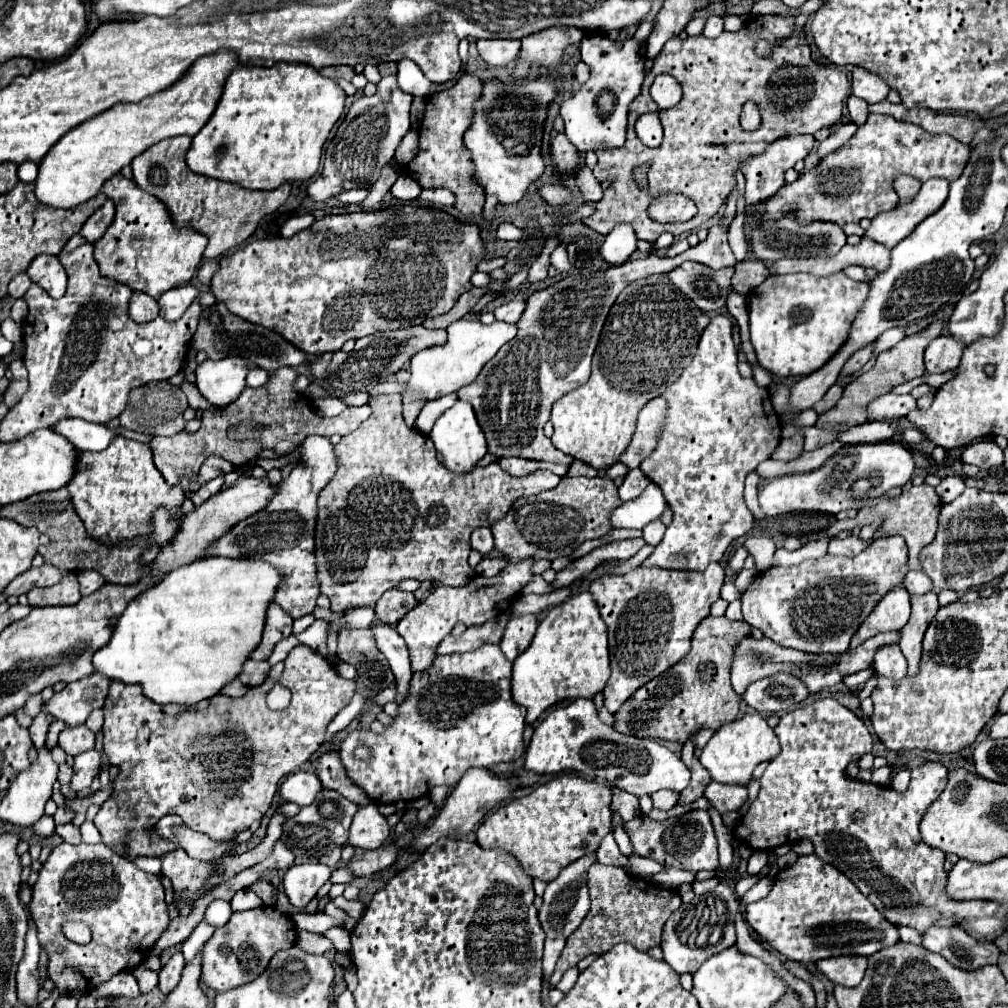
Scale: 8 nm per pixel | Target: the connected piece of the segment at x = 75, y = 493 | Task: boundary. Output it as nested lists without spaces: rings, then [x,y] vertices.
[[[116,435],[104,451],[80,451],[76,473],[66,489],[70,491],[72,505],[88,535],[106,545],[148,535],[148,521],[154,509],[160,505],[178,507],[184,499],[184,491],[180,487],[170,487],[156,469],[150,445],[132,441],[124,435]]]

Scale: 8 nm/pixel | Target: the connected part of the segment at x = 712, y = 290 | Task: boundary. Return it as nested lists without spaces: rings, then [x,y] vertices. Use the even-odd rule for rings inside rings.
[[[684,261],[670,273],[668,279],[700,307],[704,313],[714,313],[726,305],[726,297],[730,293],[730,279],[734,269],[710,269],[696,261]]]

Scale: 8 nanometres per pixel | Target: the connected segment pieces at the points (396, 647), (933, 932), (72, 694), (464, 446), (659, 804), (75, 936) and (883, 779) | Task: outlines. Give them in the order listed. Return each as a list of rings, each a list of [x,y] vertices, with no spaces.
[[[378,623],[378,625],[372,627],[372,633],[376,637],[378,649],[384,653],[384,657],[388,659],[388,663],[390,663],[394,675],[396,675],[396,681],[398,681],[396,703],[400,703],[404,699],[406,691],[408,691],[408,681],[410,681],[410,675],[412,675],[408,647],[392,625]]]
[[[932,925],[922,933],[922,945],[934,953],[940,953],[944,959],[954,963],[956,967],[982,967],[986,963],[996,963],[1000,949],[988,941],[978,941],[972,935],[966,935],[960,927],[940,927]]]
[[[98,675],[82,677],[68,683],[52,699],[42,703],[42,713],[64,721],[66,725],[82,725],[92,709],[104,705],[110,681],[98,679]]]
[[[456,401],[448,411],[444,411],[434,427],[432,427],[432,433],[430,433],[430,439],[434,441],[436,445],[436,451],[438,451],[438,459],[450,467],[452,471],[470,471],[470,467],[476,465],[478,459],[482,459],[486,455],[486,439],[482,435],[482,429],[478,427],[478,421],[476,421],[476,415],[474,415],[474,409],[470,407],[470,403],[466,401]]]
[[[662,789],[658,792],[655,792],[652,796],[654,808],[668,811],[676,805],[678,801],[678,793],[676,791]]]
[[[68,923],[64,927],[64,935],[69,940],[80,945],[85,945],[90,942],[90,929],[84,923]]]
[[[880,767],[880,769],[872,769],[872,781],[878,785],[890,785],[890,767]]]

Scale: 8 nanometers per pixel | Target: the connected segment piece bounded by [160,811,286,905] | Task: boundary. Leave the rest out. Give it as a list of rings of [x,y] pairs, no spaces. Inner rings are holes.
[[[276,811],[268,825],[266,837],[264,837],[254,849],[250,849],[250,851],[246,851],[246,853],[224,853],[222,857],[218,857],[218,859],[214,859],[214,861],[200,861],[200,859],[192,859],[184,849],[168,851],[168,853],[164,853],[164,855],[160,857],[160,861],[162,861],[162,875],[172,881],[174,895],[176,895],[176,899],[178,899],[180,903],[190,903],[190,905],[194,905],[200,897],[204,897],[206,893],[210,893],[216,885],[220,885],[220,883],[224,883],[224,881],[230,881],[230,879],[236,877],[240,871],[244,871],[244,869],[248,869],[248,867],[254,867],[254,865],[258,865],[260,861],[264,861],[264,859],[272,853],[272,849],[274,849],[274,845],[276,845],[276,841],[278,841],[278,835],[282,833],[284,821],[286,821],[286,816]]]

